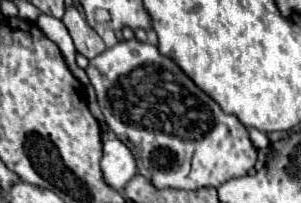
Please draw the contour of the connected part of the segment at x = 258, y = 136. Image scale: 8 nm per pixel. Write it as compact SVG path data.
M254 128L248 129L248 132L251 141L253 142L253 145L255 146L255 148L257 148L257 150L260 150L261 148L266 148L271 144L266 133L263 133Z

